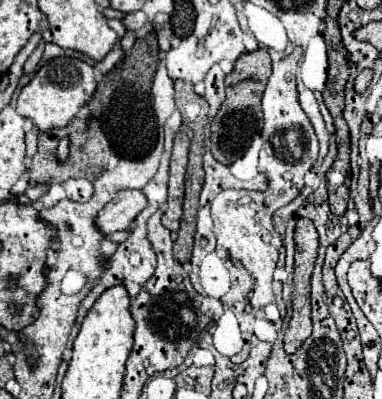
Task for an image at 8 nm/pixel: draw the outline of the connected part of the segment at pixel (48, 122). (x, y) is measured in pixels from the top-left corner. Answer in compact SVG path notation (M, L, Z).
M57 57L41 65L35 77L21 89L17 99L17 113L31 119L39 131L49 131L57 127L69 125L79 109L89 101L97 83L93 75L93 67L81 59L73 57Z

